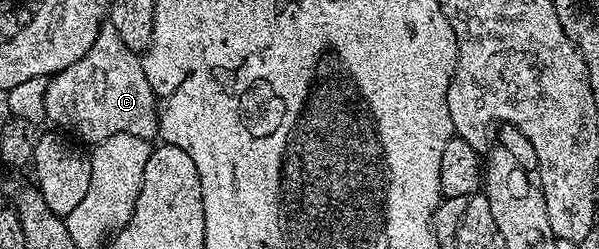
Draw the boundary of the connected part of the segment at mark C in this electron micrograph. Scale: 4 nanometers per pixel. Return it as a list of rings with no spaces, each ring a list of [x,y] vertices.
[[[108,21],[102,24],[92,49],[76,65],[68,65],[59,75],[49,76],[44,109],[46,119],[54,122],[55,128],[86,145],[97,145],[117,135],[149,140],[158,135],[158,101],[152,85],[148,85],[142,60],[124,45],[120,33]]]

